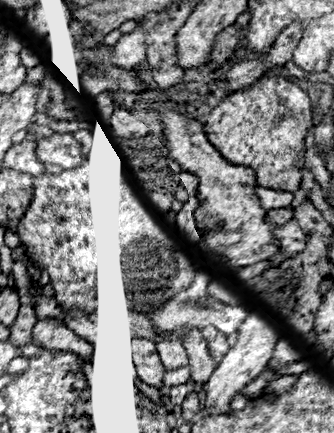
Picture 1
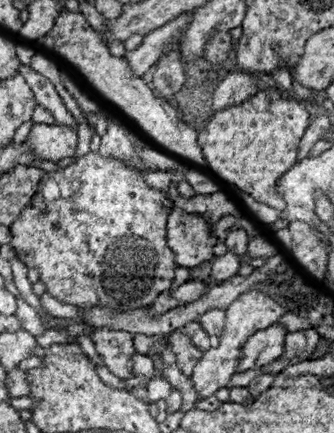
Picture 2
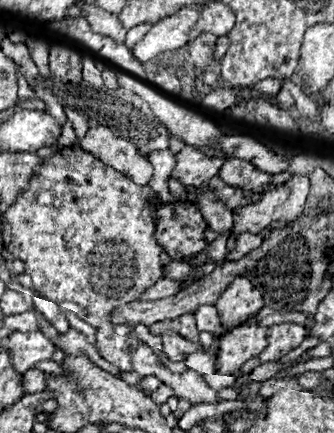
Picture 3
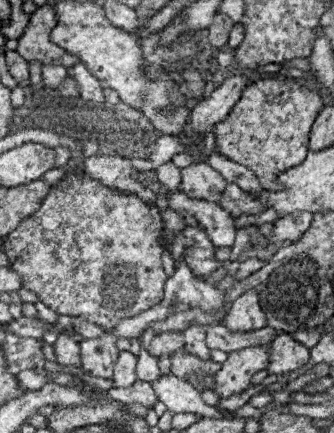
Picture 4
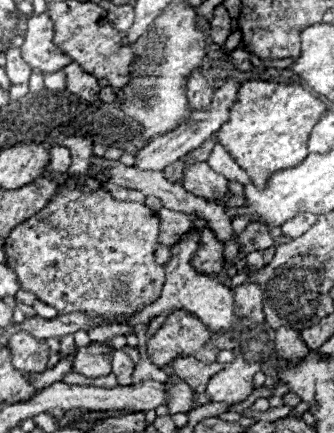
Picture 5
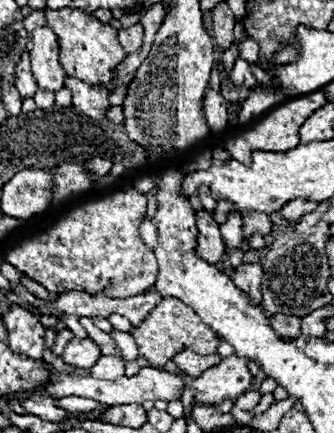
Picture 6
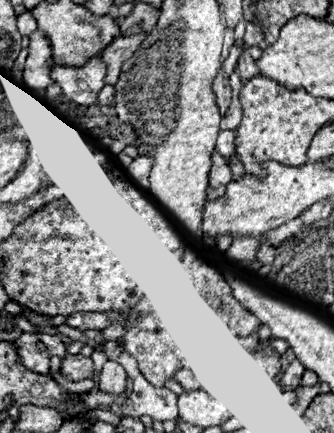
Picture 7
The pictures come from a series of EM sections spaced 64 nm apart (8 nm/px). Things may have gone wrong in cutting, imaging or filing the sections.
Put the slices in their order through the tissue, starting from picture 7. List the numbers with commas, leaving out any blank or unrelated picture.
7, 6, 5, 4, 3, 2, 1

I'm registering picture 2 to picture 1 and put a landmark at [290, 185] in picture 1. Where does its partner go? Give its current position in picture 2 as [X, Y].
[282, 202]

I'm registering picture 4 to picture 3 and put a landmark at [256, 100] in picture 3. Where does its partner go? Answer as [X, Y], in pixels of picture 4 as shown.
[276, 78]

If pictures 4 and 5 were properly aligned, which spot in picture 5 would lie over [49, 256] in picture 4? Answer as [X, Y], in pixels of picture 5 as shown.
[49, 256]

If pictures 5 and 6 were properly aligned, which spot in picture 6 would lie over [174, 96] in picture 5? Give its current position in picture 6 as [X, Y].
[186, 118]

